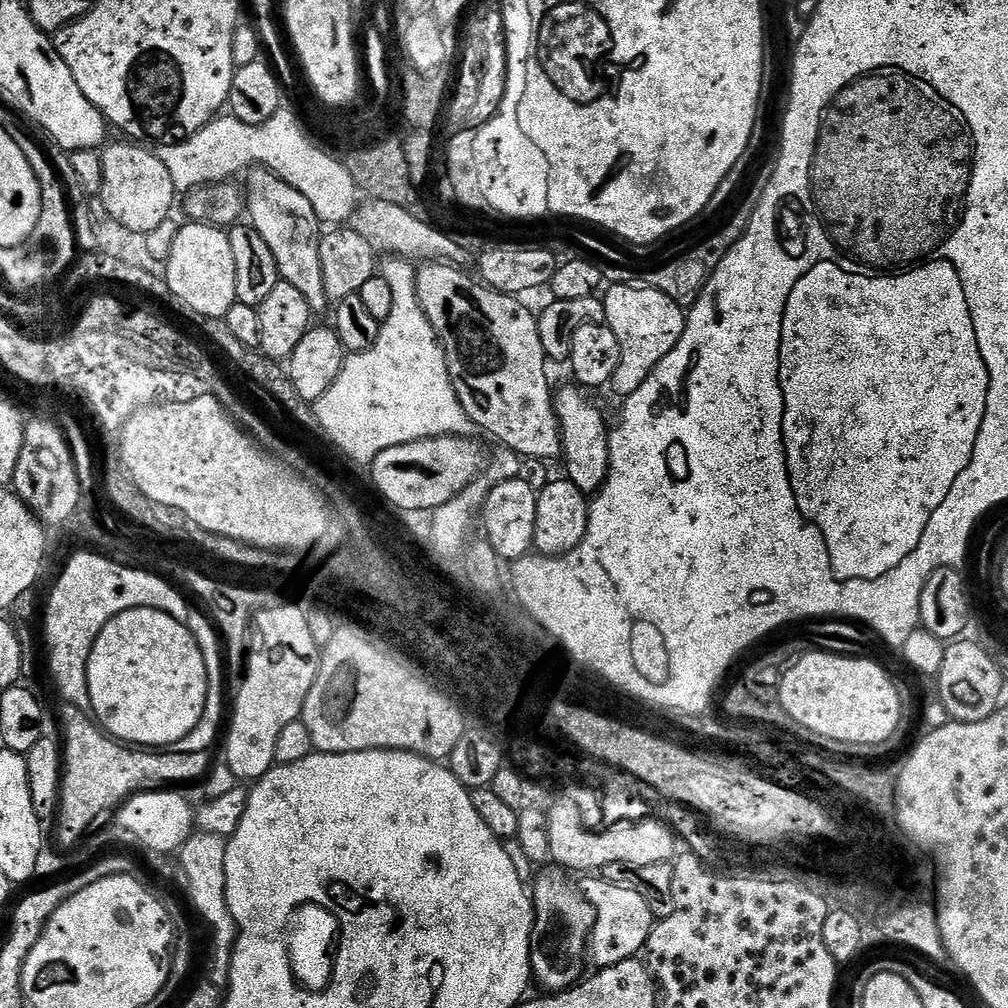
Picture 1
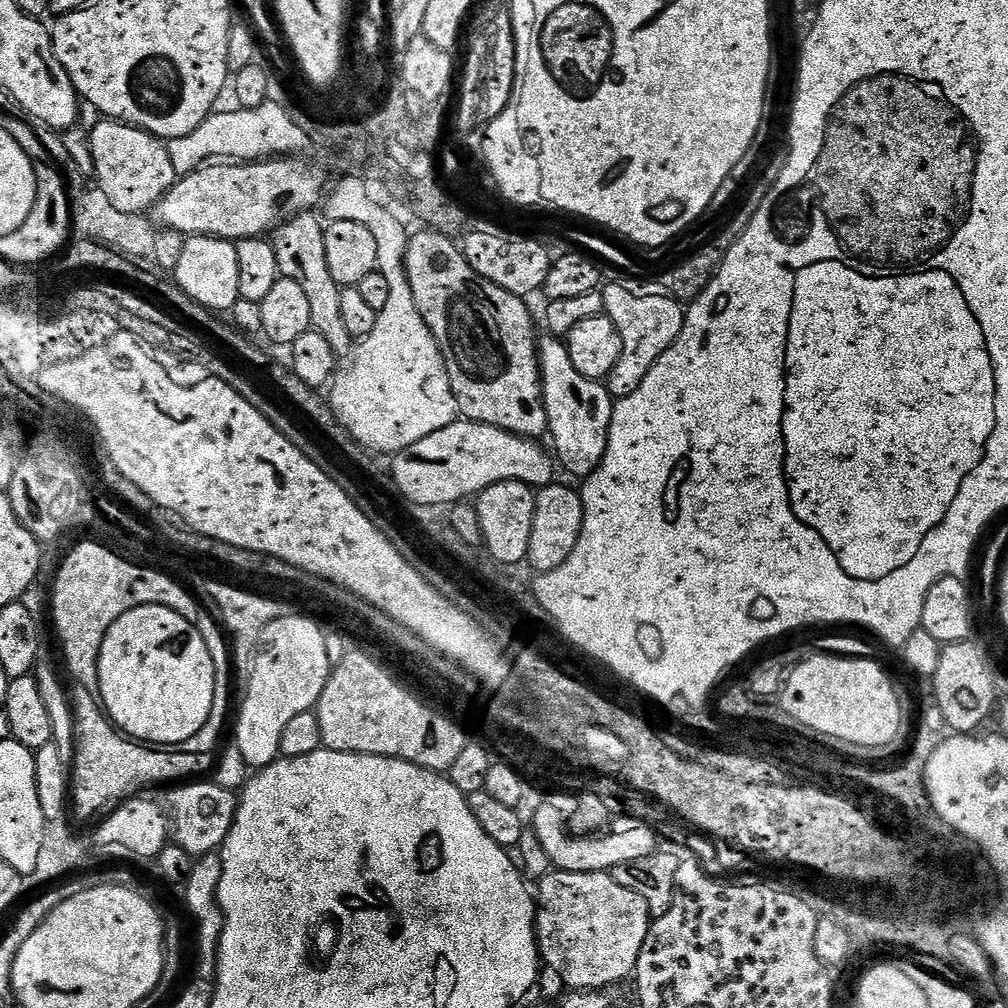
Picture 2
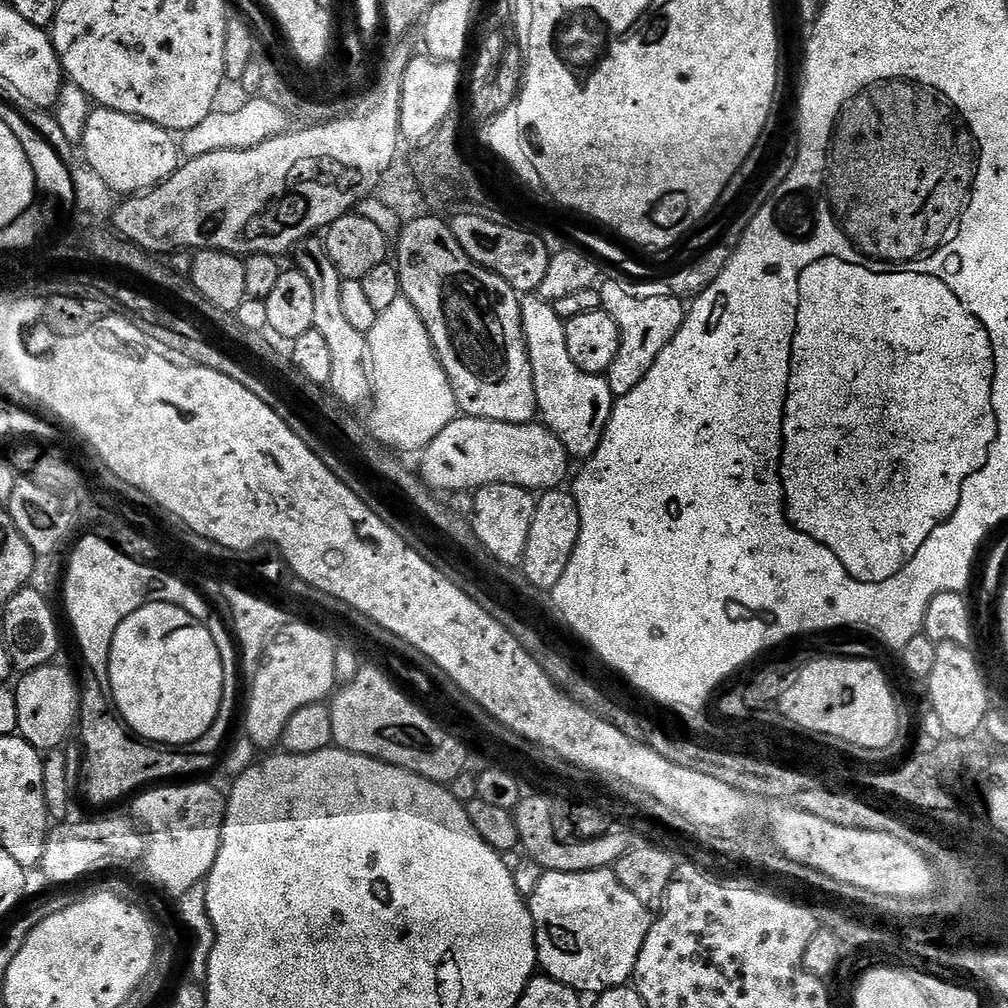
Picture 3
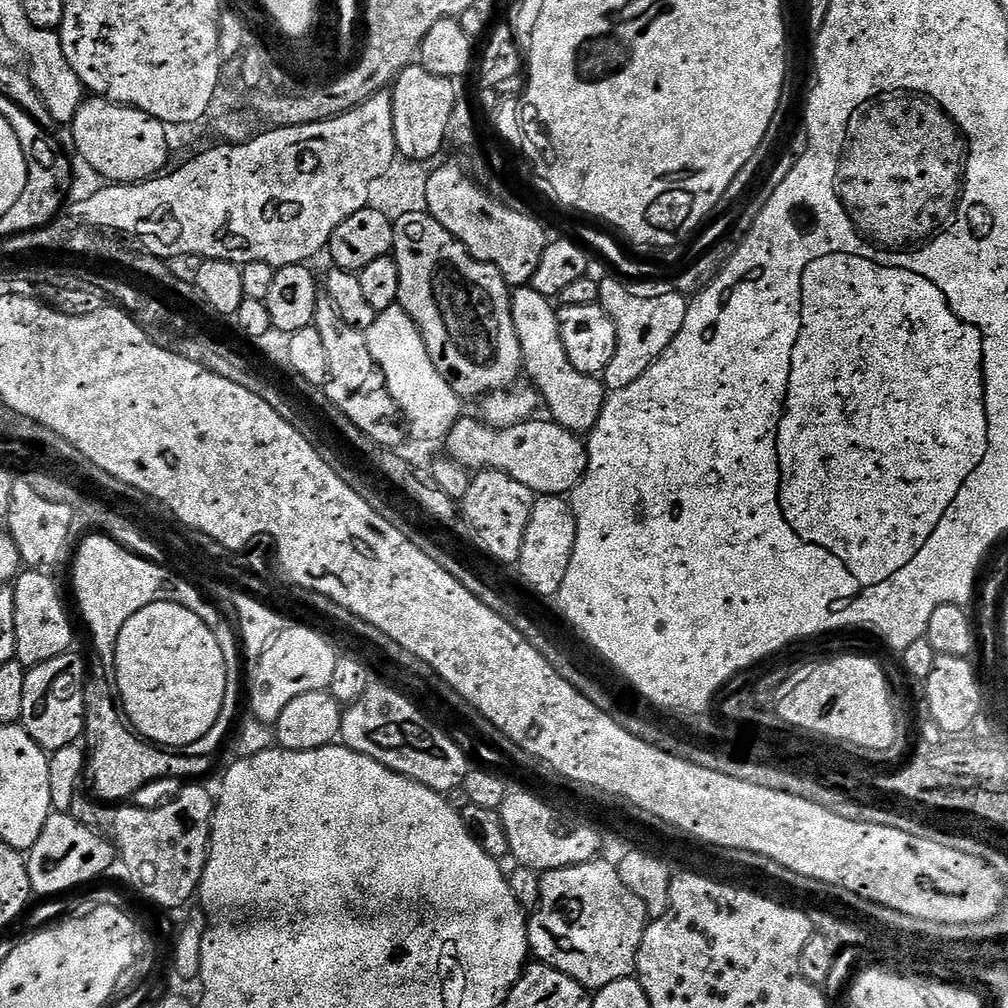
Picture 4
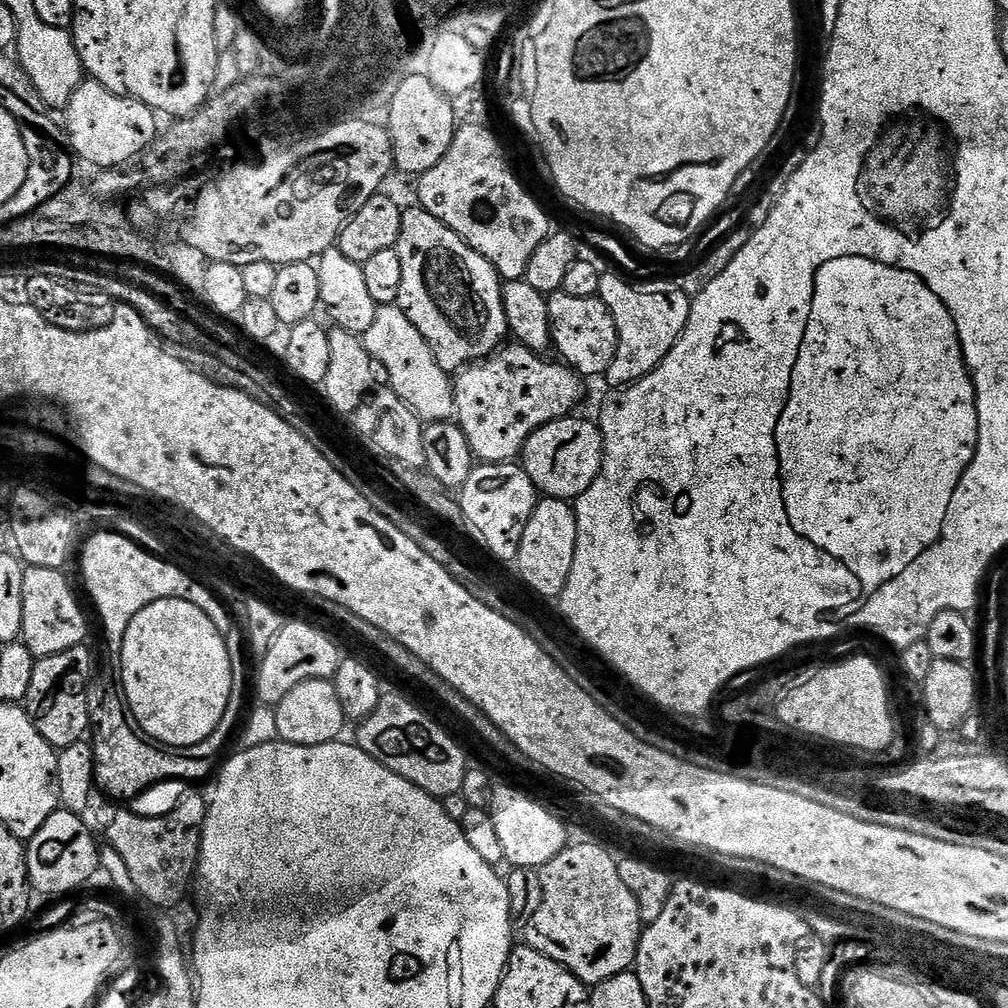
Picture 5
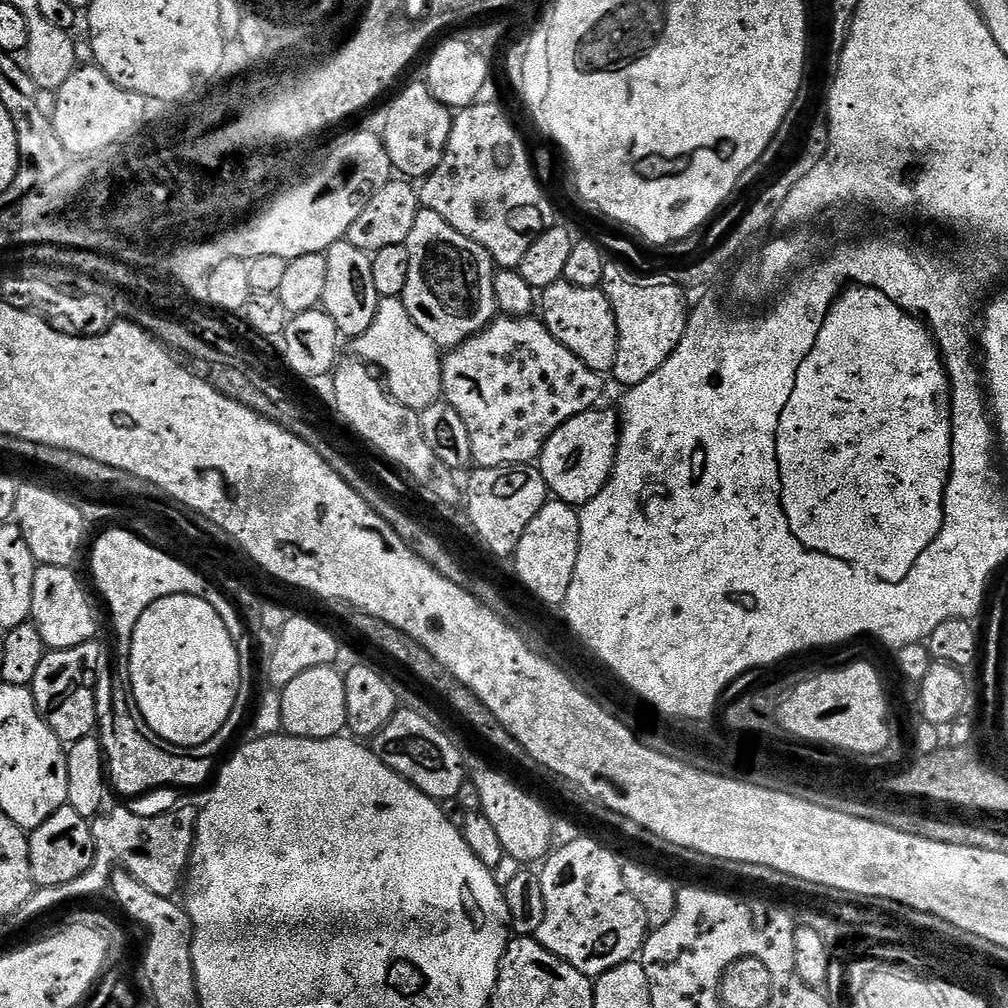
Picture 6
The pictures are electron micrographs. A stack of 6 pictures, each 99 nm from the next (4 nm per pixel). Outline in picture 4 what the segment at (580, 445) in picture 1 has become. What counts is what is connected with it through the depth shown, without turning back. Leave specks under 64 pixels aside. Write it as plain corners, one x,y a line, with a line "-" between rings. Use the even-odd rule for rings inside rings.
531,286
511,289
512,317
514,330
518,334
518,346
522,350
523,371
529,376
531,385
540,393
543,407
548,408
547,415
566,430
577,434
587,434
598,422
602,414
602,406
606,399
606,389
597,377
587,376
574,366
570,366
570,358
566,358
566,346
562,346
562,334
558,334
558,308
549,297
538,294

